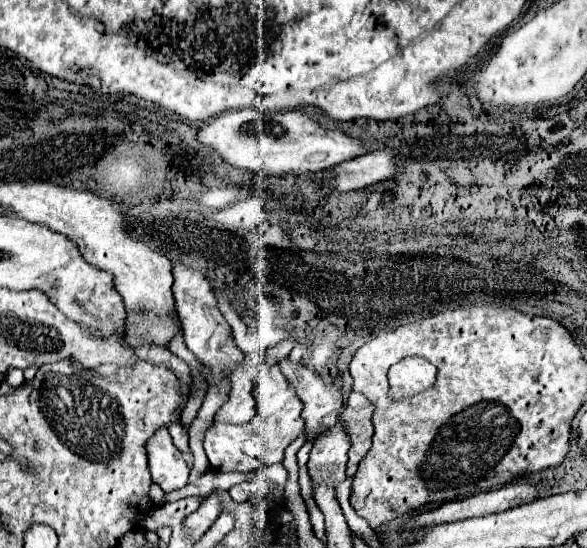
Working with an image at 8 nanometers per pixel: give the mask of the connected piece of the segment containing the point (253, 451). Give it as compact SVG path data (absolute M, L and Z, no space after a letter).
M268 366L258 376L254 386L256 416L242 426L214 424L204 436L204 450L210 466L218 472L252 472L262 464L274 464L284 460L284 450L304 432L304 420L300 416L302 402L296 392L286 384L278 366Z

